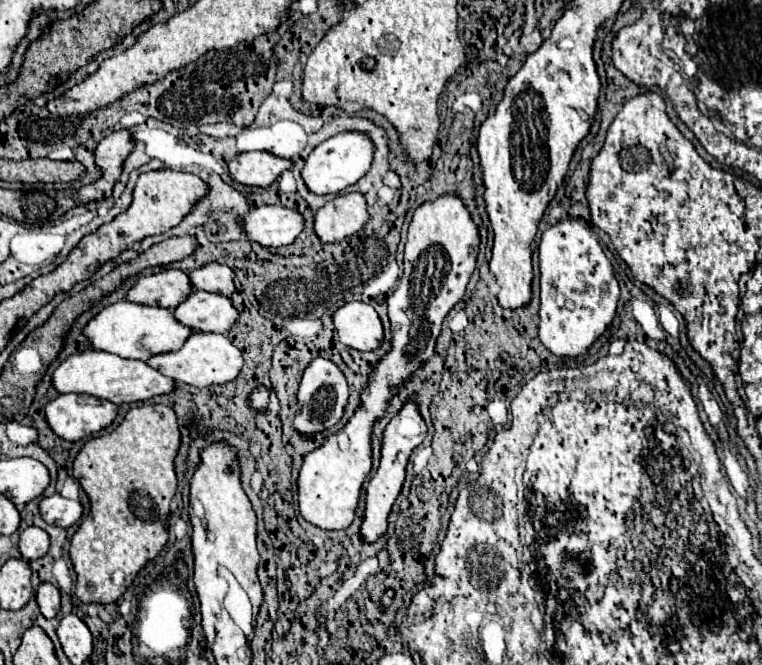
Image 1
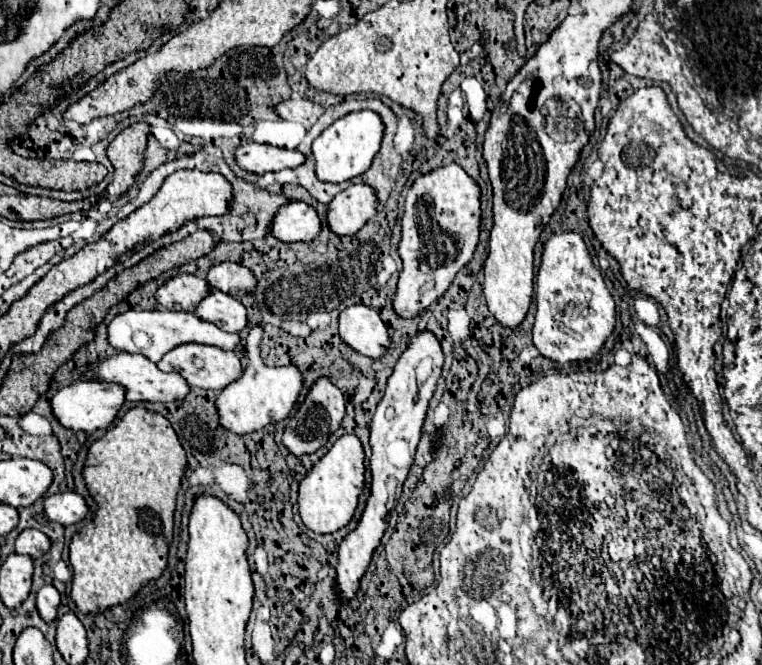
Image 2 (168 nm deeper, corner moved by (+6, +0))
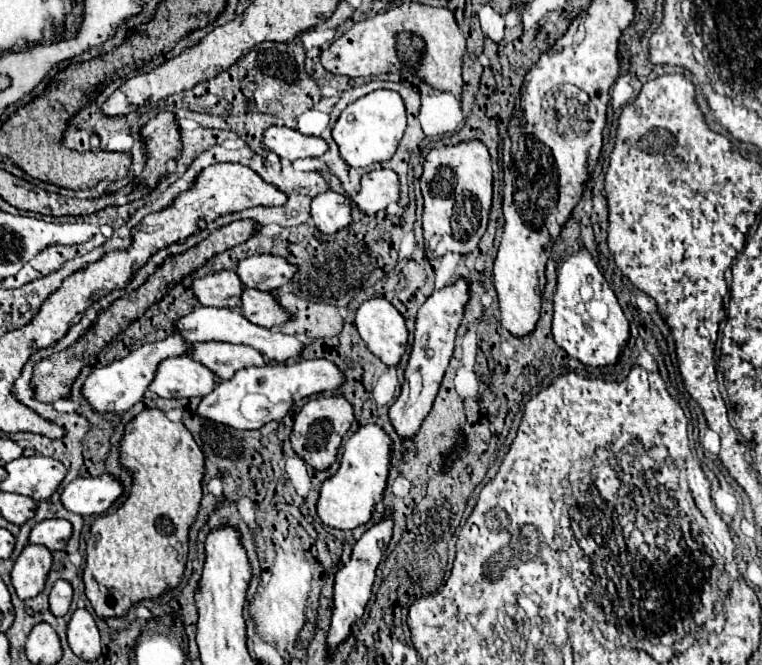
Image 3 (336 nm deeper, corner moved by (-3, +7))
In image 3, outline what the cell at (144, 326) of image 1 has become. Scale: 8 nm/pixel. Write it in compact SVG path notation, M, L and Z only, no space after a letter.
M199 306L189 316L183 316L179 320L177 330L181 332L181 336L189 336L189 340L193 340L193 342L219 340L219 342L231 342L231 344L245 344L245 346L251 346L251 348L259 350L261 354L267 354L267 358L273 360L273 362L285 362L289 358L295 358L305 348L305 344L301 340L297 340L295 336L283 334L279 328L269 330L269 328L257 326L257 324L249 322L239 310L229 310L229 308Z

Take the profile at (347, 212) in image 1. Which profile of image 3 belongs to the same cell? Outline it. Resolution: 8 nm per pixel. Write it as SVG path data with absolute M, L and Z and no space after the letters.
M377 168L363 176L361 192L353 198L353 202L365 214L375 214L385 210L391 202L397 202L399 192L399 176L389 168Z

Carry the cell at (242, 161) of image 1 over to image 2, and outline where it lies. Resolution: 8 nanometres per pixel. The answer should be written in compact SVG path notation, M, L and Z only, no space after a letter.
M246 143L236 149L236 163L248 173L264 175L268 171L280 171L286 167L294 169L304 163L304 155L298 151L282 149L282 147Z

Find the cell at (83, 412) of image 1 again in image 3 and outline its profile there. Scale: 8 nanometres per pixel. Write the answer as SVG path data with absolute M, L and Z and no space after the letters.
M179 334L167 336L161 342L151 342L151 344L143 344L141 348L133 350L129 356L107 364L99 370L95 370L83 386L83 396L91 402L95 412L115 412L115 414L123 414L125 410L129 410L133 404L137 404L143 398L143 392L147 390L147 386L153 382L155 378L155 370L159 366L159 362L163 362L165 358L171 356L183 356L191 352L191 342L185 340Z

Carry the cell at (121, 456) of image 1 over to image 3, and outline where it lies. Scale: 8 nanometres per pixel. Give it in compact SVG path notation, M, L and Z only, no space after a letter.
M153 408L153 410L143 410L141 414L137 414L125 428L125 436L123 436L123 442L121 442L121 464L133 472L133 488L131 488L131 494L129 498L125 500L125 504L111 512L111 514L103 514L95 520L93 528L91 528L91 538L87 542L87 564L85 564L85 572L83 572L83 582L85 582L85 596L89 598L95 614L99 618L121 618L129 612L129 608L141 600L155 600L159 598L163 592L175 588L181 584L181 578L183 578L183 570L185 570L185 564L187 564L187 552L189 552L189 530L197 518L197 512L199 512L199 504L201 504L201 498L203 498L203 488L201 488L201 482L203 482L203 472L205 472L205 456L201 452L201 448L197 446L197 442L193 440L191 432L181 424L181 422L171 422L165 412Z

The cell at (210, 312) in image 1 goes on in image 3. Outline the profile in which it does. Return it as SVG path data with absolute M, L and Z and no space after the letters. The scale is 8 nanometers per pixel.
M245 288L241 298L243 298L243 306L241 306L243 316L253 324L259 324L265 328L275 328L293 318L291 312L279 304L279 300L277 300L277 296L273 296L273 292Z

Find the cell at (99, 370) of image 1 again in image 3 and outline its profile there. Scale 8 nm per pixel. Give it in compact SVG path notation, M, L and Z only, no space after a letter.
M191 356L167 358L159 364L149 390L161 398L201 398L217 386L217 376Z

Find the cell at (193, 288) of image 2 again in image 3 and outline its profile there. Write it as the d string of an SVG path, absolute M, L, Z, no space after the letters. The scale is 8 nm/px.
M217 272L193 282L193 292L203 306L239 308L243 284L235 272Z

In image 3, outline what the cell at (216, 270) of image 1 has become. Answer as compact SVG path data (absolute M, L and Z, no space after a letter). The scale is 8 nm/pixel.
M273 254L251 256L237 264L237 274L241 276L243 284L257 290L277 290L287 284L297 270L299 268L295 264Z

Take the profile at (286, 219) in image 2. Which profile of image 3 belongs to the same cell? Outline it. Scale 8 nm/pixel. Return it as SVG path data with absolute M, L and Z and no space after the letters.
M331 190L315 196L311 204L311 220L325 234L335 234L337 230L349 226L353 222L349 198Z

